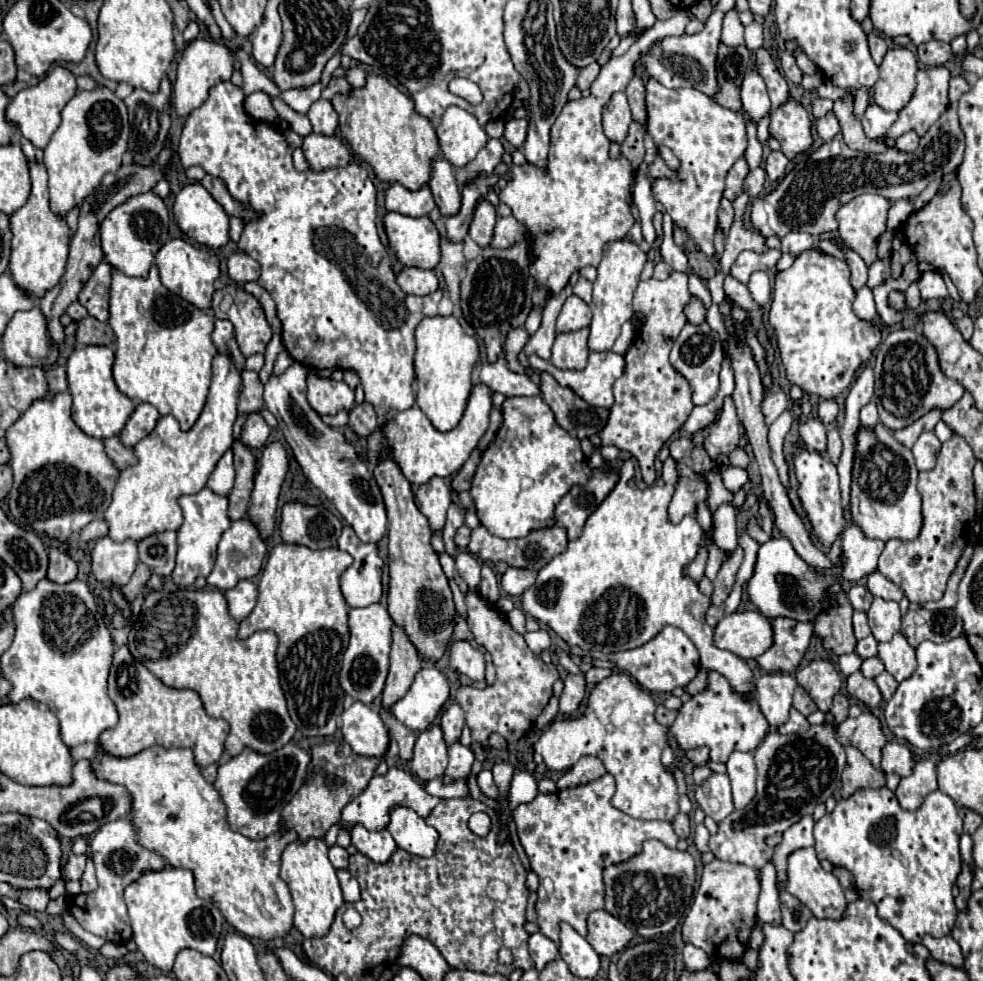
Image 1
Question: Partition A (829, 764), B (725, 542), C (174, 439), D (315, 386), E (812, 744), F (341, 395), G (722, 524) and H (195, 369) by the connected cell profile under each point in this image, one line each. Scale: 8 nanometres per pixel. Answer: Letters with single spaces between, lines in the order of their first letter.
A E
B G
C
D F
H

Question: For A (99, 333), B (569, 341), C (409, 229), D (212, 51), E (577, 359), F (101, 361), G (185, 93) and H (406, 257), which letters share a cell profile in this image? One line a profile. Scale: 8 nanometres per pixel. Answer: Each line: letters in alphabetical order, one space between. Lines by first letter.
A
B E
C H
D G
F

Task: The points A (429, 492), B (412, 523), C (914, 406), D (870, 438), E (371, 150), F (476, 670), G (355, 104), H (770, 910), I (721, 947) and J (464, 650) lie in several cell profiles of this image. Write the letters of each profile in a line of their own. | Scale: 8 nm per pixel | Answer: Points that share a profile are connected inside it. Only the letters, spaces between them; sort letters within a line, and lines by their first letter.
A
B
C
D
E G
F J
H
I

